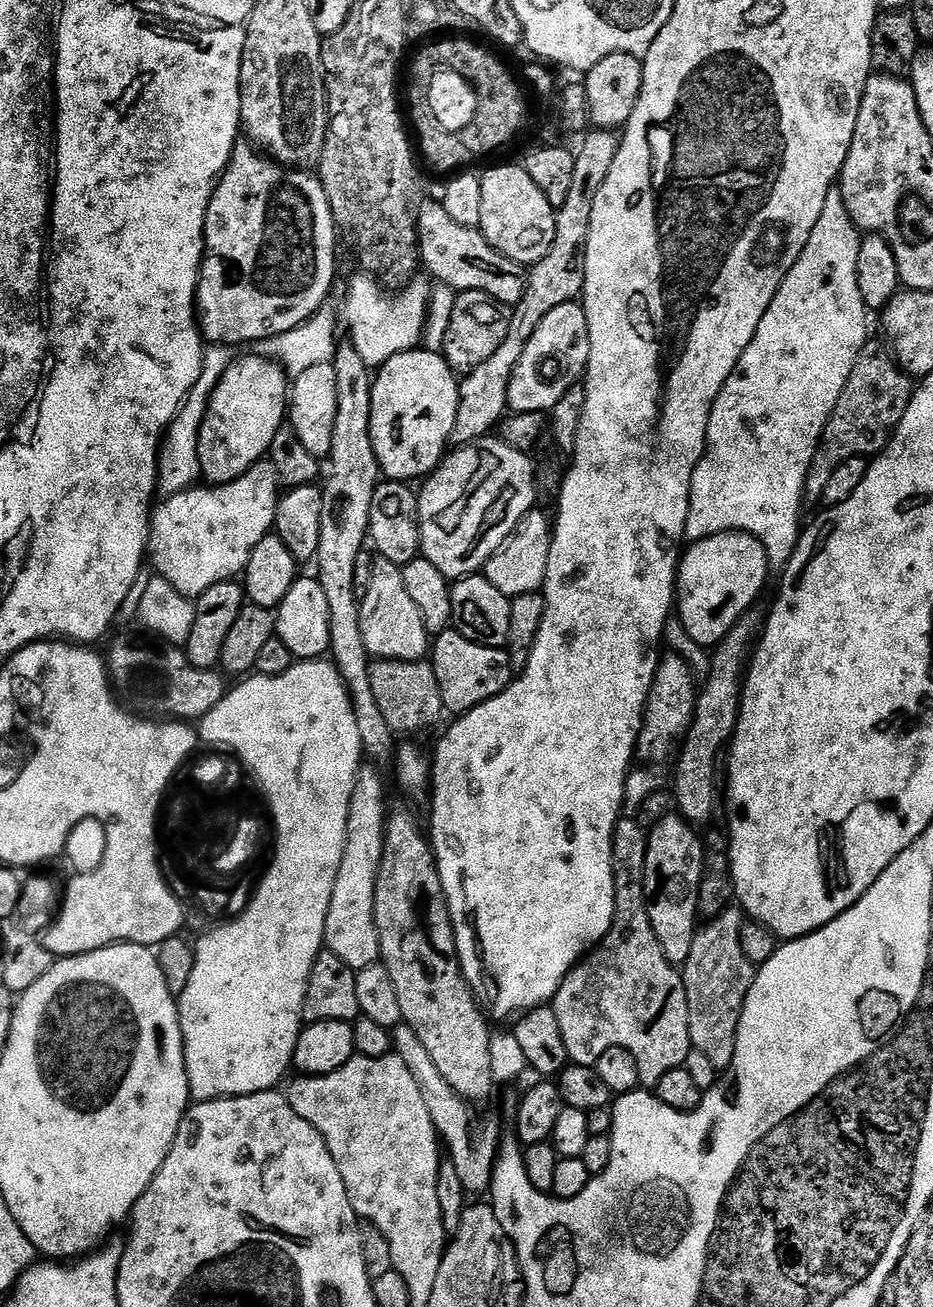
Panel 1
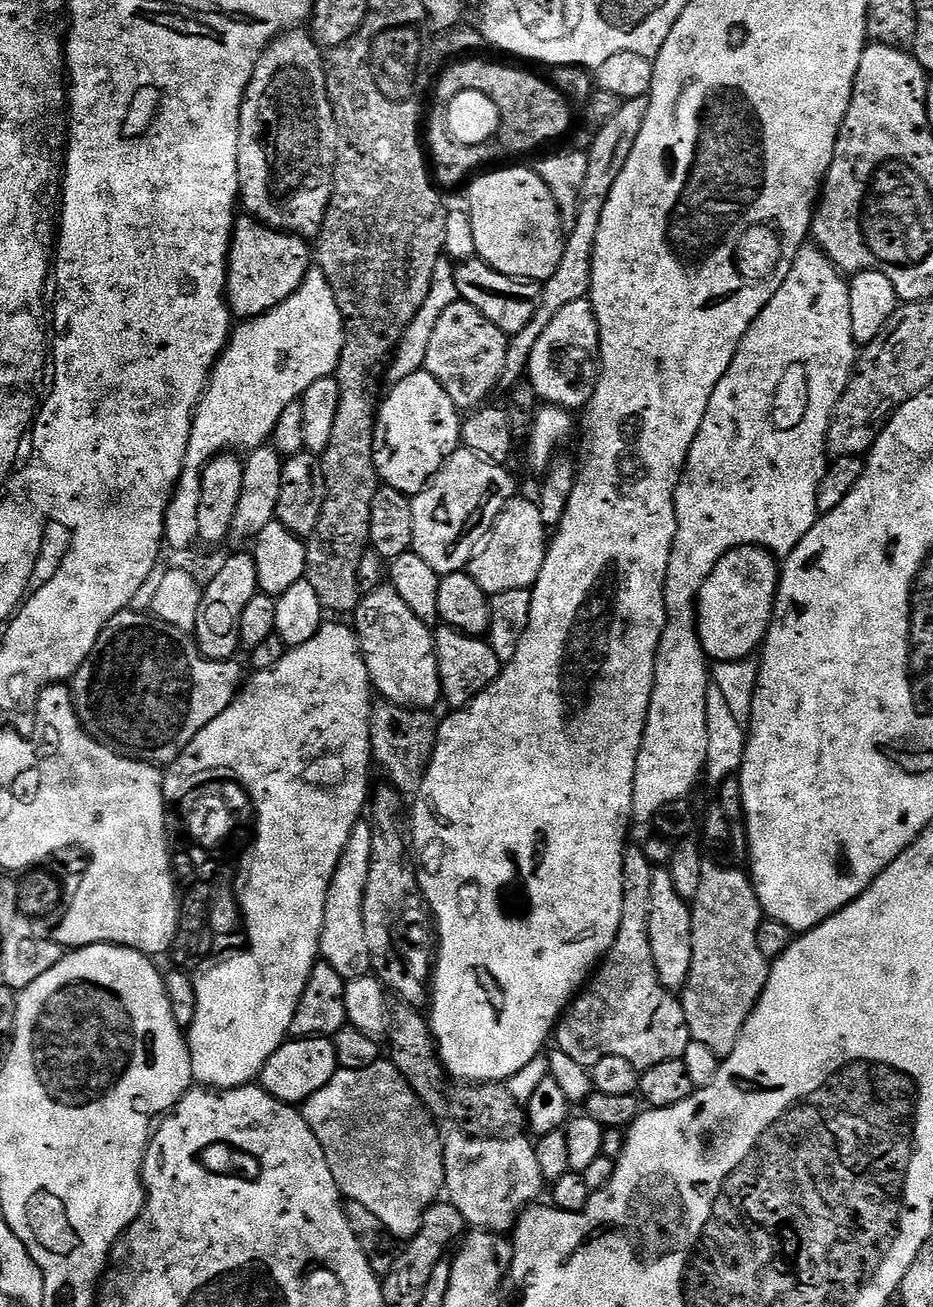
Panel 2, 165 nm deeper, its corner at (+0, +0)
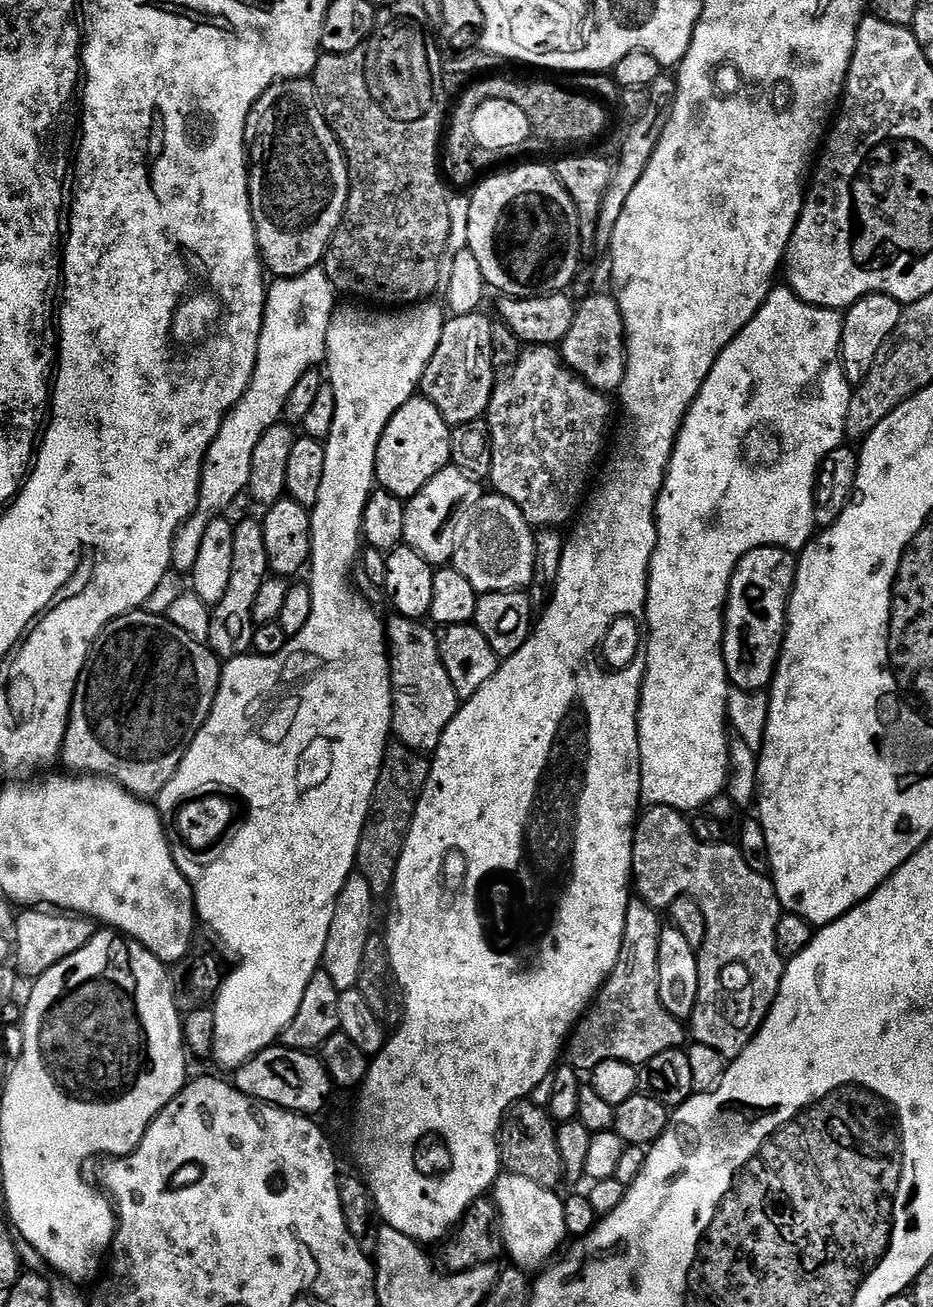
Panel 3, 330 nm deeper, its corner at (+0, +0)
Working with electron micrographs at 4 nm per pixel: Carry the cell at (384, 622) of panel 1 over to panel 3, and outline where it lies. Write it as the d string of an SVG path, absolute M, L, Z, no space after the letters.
M393 615L391 619L386 624L386 641L392 663L392 736L405 748L431 754L462 702L446 666L442 666L437 633L427 623L405 616Z

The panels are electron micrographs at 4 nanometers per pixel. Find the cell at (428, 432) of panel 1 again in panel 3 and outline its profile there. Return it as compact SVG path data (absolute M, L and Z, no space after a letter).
M417 394L390 418L376 455L376 483L381 489L401 498L411 498L443 468L449 467L452 428L438 414L438 406Z

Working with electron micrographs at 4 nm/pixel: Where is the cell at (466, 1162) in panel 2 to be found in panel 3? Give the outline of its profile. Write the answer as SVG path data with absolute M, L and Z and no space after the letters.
M505 1171L498 1177L490 1189L490 1199L496 1203L496 1211L500 1218L500 1230L504 1234L504 1251L511 1267L520 1269L525 1274L536 1274L548 1267L557 1259L558 1253L565 1247L569 1239L566 1230L566 1214L564 1200L556 1197L553 1189L542 1186L538 1182L530 1182L530 1178L522 1178L522 1174Z

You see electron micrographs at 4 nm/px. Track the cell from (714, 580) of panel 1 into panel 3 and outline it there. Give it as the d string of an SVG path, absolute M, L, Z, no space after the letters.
M755 548L740 559L738 566L732 575L732 581L728 587L728 603L724 605L724 661L728 678L733 689L740 689L748 692L763 692L771 685L776 677L776 667L780 661L780 651L784 645L784 625L788 623L788 600L792 596L792 587L796 581L797 557L786 548Z

